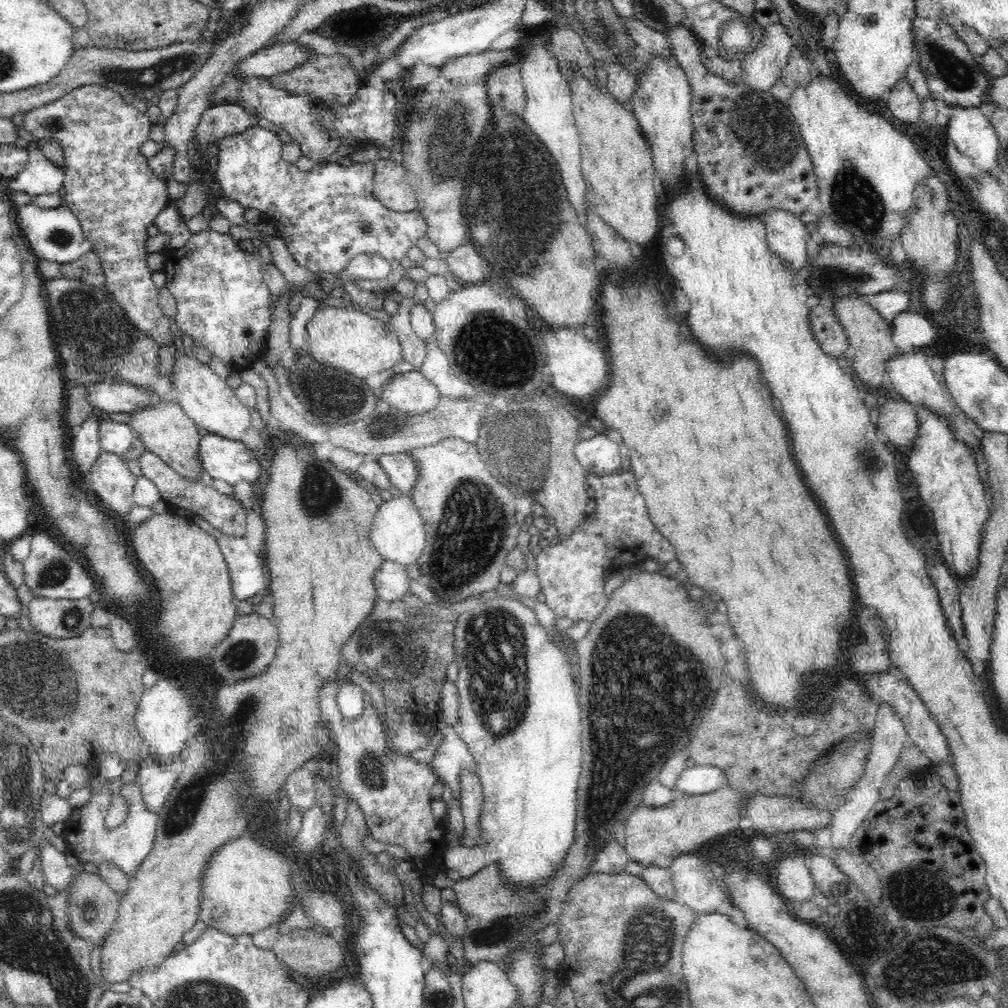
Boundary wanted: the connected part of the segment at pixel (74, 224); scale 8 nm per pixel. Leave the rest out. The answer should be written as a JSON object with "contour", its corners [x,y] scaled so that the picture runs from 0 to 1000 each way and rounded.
{"contour":[[[29,201],[18,204],[16,209],[21,232],[27,238],[26,245],[29,245],[38,257],[65,262],[91,249],[91,241],[82,231],[80,220],[64,202],[45,207]]]}

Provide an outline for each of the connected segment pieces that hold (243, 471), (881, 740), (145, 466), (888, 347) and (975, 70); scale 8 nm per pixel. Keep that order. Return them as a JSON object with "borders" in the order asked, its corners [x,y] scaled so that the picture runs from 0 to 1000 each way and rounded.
{"borders":[[[[200,430],[196,454],[206,475],[218,474],[230,482],[241,476],[252,480],[258,472],[258,459],[253,453],[253,447],[244,445],[240,438]]],[[[875,695],[872,697],[872,706],[869,707],[868,722],[865,726],[865,740],[863,748],[859,752],[859,764],[857,770],[853,772],[852,778],[840,788],[833,802],[826,806],[822,821],[825,823],[823,839],[826,843],[833,841],[841,842],[843,833],[848,823],[853,819],[860,806],[873,795],[872,784],[878,776],[879,770],[885,764],[893,744],[902,736],[900,732],[899,721],[895,713],[889,709],[887,701]]],[[[148,446],[143,447],[137,456],[141,470],[157,483],[160,496],[165,499],[167,507],[188,506],[192,512],[200,513],[206,521],[210,521],[210,524],[222,531],[243,534],[245,509],[242,500],[232,491],[218,490],[207,478],[190,477],[179,472],[168,460]]],[[[841,292],[837,296],[827,296],[827,310],[836,323],[843,345],[847,347],[845,365],[849,373],[853,375],[853,379],[856,379],[860,387],[869,390],[870,387],[879,383],[879,379],[883,379],[879,373],[879,357],[889,353],[892,347],[885,337],[885,321],[879,320],[878,315],[871,313],[871,309],[863,305],[859,298],[859,294],[854,292]]],[[[909,16],[905,22],[907,47],[911,51],[912,65],[921,78],[922,91],[927,98],[936,99],[939,104],[956,107],[971,106],[978,93],[982,77],[969,63],[960,46],[951,40],[946,28],[936,17],[914,18]]]]}

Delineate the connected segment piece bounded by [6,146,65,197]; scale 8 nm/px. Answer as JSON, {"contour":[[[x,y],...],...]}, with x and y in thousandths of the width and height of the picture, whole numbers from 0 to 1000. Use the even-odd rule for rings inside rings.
{"contour":[[[38,145],[28,150],[28,164],[14,177],[6,179],[10,190],[26,190],[31,195],[63,190],[64,169],[48,160]]]}

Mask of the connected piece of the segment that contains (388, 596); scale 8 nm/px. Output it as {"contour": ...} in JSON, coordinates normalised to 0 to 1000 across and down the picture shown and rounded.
{"contour":[[[382,557],[371,572],[371,582],[376,595],[391,597],[405,589],[406,573],[402,563],[391,558]]]}

